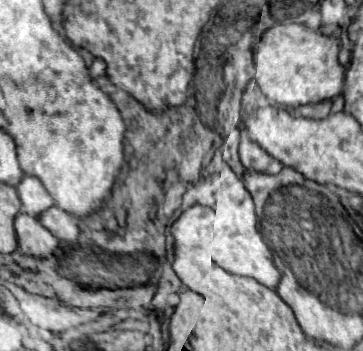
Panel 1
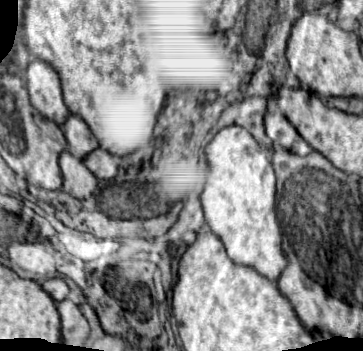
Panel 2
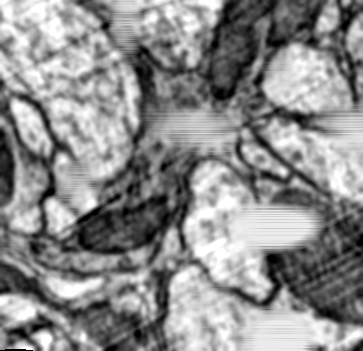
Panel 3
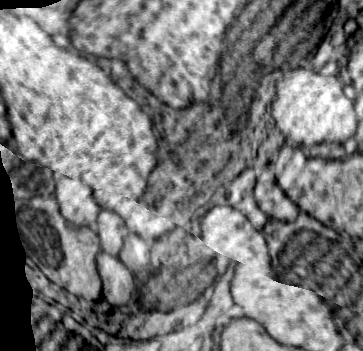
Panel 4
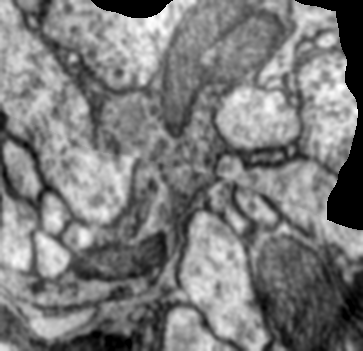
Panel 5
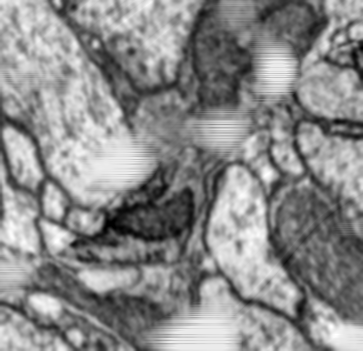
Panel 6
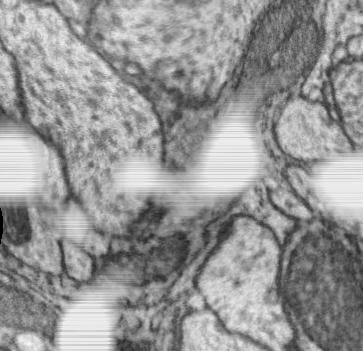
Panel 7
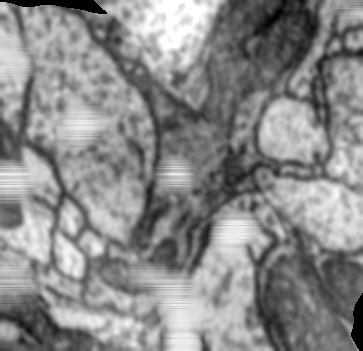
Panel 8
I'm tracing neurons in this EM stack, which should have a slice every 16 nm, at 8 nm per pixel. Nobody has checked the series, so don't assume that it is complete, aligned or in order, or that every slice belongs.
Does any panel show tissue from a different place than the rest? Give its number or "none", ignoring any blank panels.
none

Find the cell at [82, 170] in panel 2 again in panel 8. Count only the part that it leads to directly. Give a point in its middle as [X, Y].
[68, 258]

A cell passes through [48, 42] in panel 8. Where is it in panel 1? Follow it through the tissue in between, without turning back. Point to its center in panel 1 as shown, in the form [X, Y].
[32, 82]

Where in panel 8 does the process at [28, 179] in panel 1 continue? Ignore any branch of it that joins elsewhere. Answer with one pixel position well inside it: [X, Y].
[71, 218]

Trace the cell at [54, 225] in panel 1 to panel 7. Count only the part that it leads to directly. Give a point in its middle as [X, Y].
[98, 246]

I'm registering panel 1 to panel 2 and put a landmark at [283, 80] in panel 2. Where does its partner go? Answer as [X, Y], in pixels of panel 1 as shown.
[253, 104]

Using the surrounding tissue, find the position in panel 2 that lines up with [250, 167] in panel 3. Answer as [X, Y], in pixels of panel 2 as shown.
[272, 141]

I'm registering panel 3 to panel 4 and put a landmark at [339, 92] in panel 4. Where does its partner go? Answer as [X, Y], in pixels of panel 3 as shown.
[335, 67]

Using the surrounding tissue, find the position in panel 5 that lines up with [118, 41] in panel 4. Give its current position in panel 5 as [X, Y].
[79, 37]

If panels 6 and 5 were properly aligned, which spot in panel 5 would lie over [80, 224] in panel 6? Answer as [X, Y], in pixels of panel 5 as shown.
[78, 242]

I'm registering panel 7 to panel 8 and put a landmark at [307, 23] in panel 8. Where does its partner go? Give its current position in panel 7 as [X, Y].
[314, 34]

